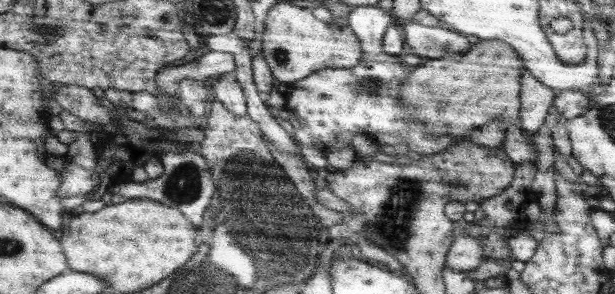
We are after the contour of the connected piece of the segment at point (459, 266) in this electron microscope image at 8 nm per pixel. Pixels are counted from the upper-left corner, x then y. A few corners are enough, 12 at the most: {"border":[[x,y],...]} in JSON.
{"border":[[464,234],[450,243],[445,264],[467,274],[483,261],[481,244]]}

